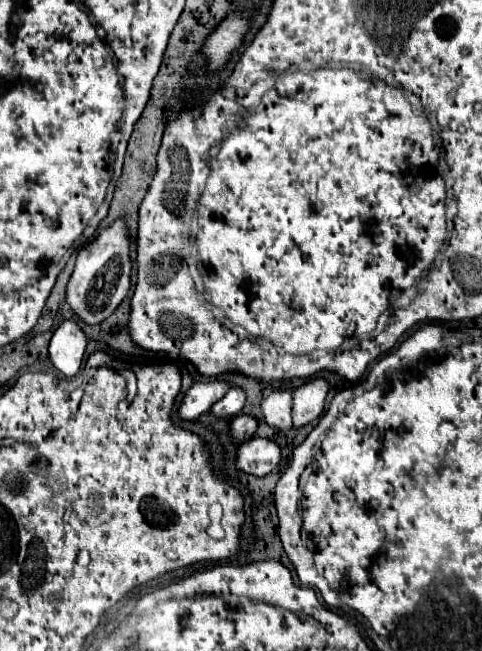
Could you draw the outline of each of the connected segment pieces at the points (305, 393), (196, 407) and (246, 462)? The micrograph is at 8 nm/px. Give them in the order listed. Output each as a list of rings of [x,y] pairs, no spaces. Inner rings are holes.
[[[308,379],[292,393],[292,427],[300,429],[320,417],[324,411],[324,401],[328,393],[328,383],[324,379]]]
[[[226,381],[194,383],[178,407],[178,417],[184,421],[196,421],[202,413],[210,411],[210,407],[216,401],[220,401],[228,389],[230,389],[230,383]]]
[[[252,437],[236,451],[236,469],[254,477],[268,475],[280,463],[280,449],[274,441]]]

